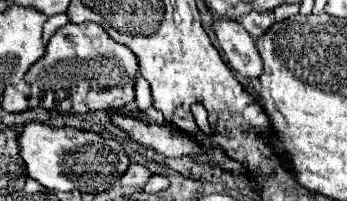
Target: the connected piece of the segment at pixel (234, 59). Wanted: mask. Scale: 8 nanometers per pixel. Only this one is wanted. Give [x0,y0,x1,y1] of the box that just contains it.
[213,17,263,79]

